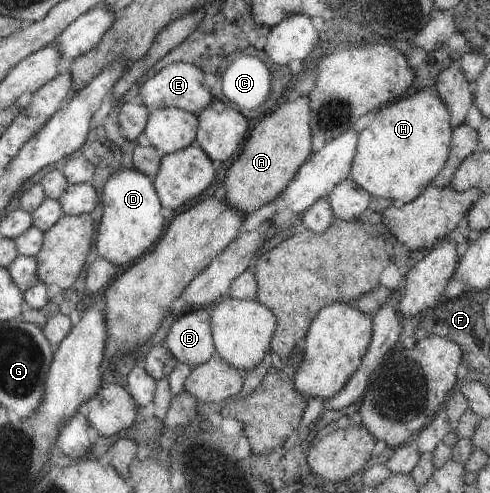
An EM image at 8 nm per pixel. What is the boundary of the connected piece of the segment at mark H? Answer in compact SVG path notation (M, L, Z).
M430 88L418 89L416 93L400 96L390 104L379 108L370 125L357 135L355 154L347 178L374 197L400 199L404 204L408 203L418 197L442 169L448 157L452 130L444 103L438 95L431 93Z

